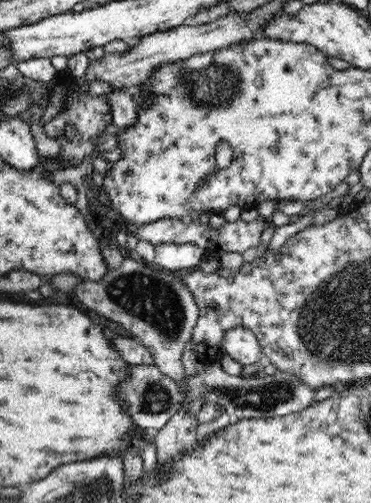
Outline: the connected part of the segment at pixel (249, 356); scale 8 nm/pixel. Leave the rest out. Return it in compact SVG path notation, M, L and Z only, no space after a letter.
M245 327L225 332L225 336L222 337L222 350L243 366L265 360L257 337Z

